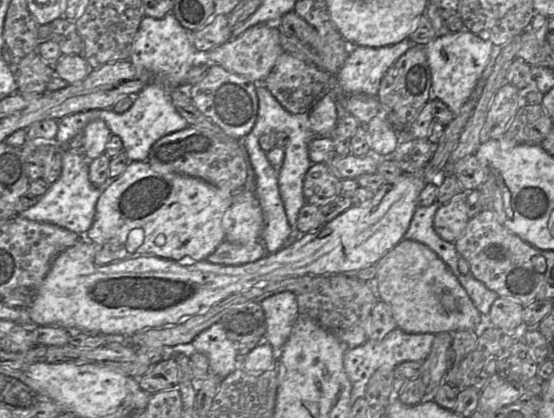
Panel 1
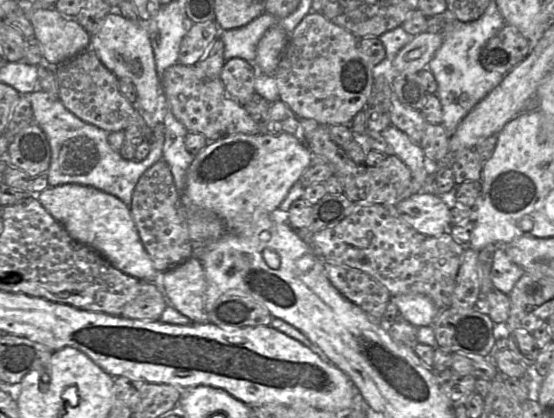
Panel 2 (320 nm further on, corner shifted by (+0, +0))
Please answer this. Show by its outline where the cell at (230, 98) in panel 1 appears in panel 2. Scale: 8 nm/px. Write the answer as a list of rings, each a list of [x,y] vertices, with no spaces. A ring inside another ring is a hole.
[[[232,58],[223,65],[220,80],[228,94],[244,106],[255,93],[258,70],[241,58]]]

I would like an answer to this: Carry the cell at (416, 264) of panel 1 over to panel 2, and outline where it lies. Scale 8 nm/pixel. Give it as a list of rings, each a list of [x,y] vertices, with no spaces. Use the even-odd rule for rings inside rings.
[[[403,294],[391,297],[399,314],[415,327],[430,326],[439,313],[431,299],[422,294]]]

